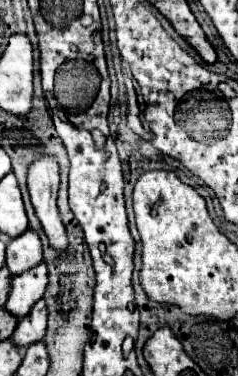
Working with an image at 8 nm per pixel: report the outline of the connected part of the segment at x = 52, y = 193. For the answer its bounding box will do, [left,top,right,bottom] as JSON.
[27,156,67,250]

